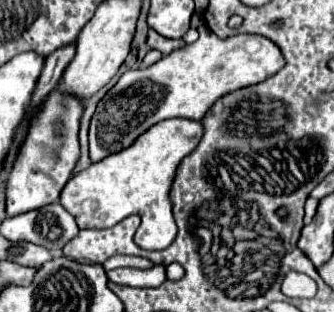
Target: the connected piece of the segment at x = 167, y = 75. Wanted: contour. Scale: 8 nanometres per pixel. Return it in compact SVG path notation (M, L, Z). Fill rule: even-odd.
M200 26L200 38L194 44L174 50L148 68L126 70L116 86L106 92L90 122L90 158L92 162L100 162L128 148L142 132L166 118L202 120L218 98L264 82L282 66L284 56L280 48L264 36L236 34L220 40L208 26Z

